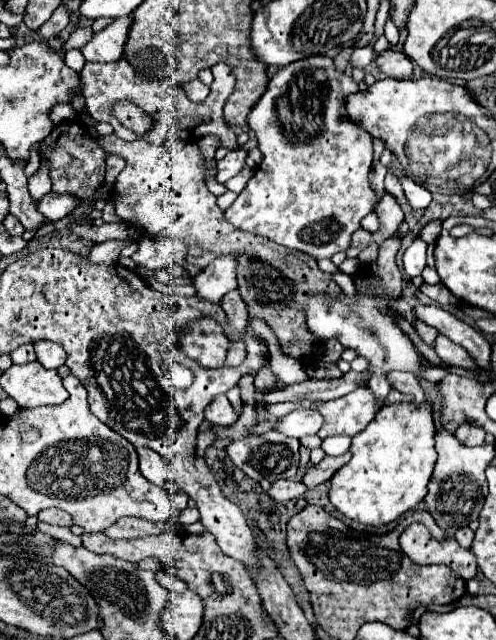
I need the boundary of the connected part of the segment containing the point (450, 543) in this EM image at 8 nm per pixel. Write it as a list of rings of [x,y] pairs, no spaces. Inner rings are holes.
[[[410,524],[400,534],[400,548],[416,564],[444,564],[464,580],[476,578],[476,556],[470,550],[464,550],[454,538],[446,538],[442,542],[434,540],[424,524]]]

